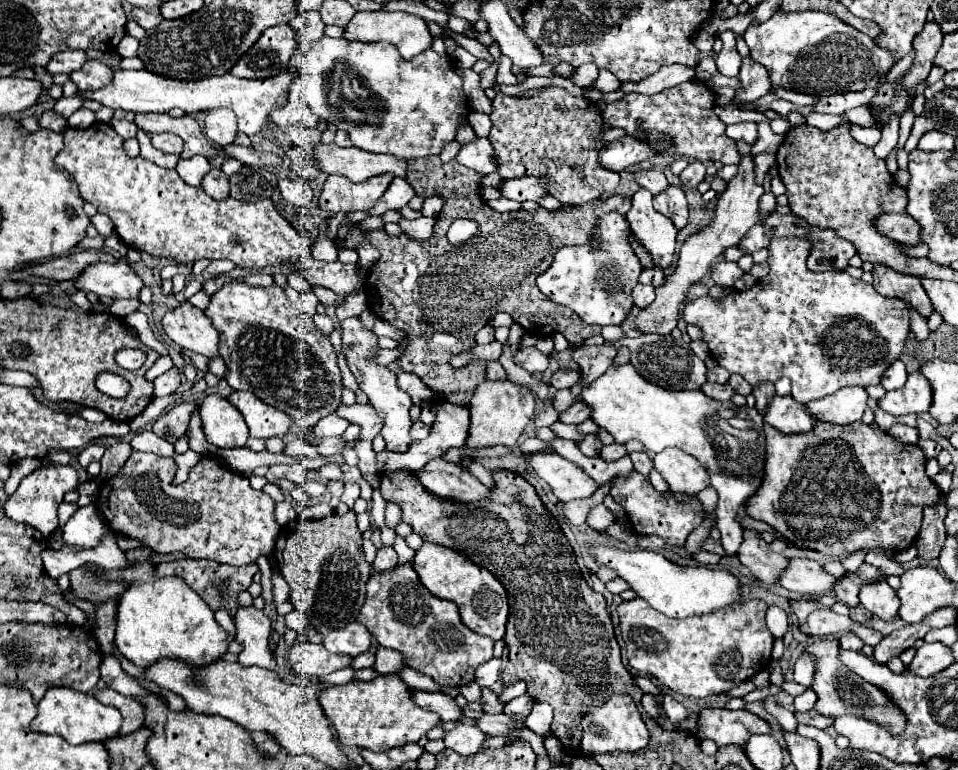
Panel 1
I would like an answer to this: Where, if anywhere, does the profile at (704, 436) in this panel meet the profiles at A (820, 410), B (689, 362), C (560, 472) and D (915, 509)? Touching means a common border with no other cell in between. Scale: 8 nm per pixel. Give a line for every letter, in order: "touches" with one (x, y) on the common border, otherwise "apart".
A: apart
B: touches (658, 384)
C: apart
D: touches (763, 465)

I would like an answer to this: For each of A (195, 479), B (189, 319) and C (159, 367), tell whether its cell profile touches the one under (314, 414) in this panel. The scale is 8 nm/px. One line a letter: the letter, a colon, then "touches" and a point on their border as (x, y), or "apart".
A: apart
B: touches (214, 329)
C: apart

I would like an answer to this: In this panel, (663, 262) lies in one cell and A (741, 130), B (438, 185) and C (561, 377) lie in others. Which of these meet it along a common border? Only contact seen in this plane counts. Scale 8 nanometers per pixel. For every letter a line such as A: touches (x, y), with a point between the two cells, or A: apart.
A: apart
B: touches (630, 206)
C: apart

